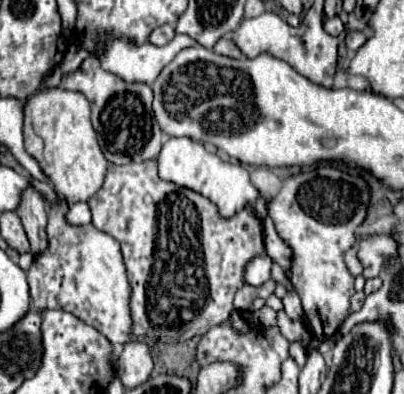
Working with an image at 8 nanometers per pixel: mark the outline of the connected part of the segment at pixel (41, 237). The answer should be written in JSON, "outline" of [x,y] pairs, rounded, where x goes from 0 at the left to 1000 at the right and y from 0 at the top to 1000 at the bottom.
{"outline":[[[69,475],[54,490],[54,510],[50,525],[40,530],[45,551],[54,556],[59,586],[69,596],[74,612],[74,642],[94,647],[99,637],[109,637],[109,627],[119,627],[119,607],[114,607],[114,515],[99,500],[99,490],[89,490],[79,475]]]}

